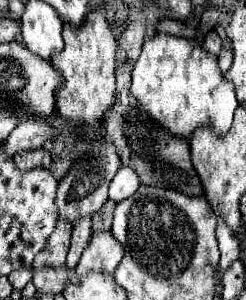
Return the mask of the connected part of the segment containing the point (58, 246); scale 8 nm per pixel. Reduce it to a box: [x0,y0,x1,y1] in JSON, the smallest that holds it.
[31,222,71,268]

